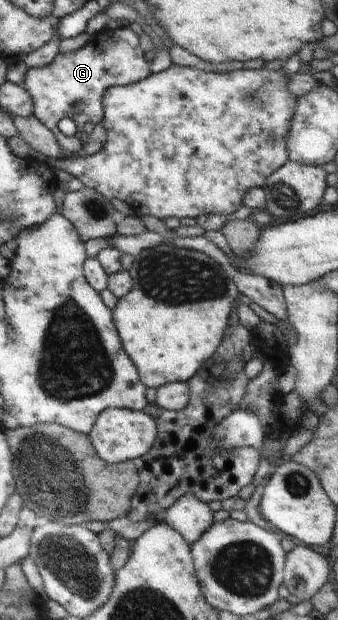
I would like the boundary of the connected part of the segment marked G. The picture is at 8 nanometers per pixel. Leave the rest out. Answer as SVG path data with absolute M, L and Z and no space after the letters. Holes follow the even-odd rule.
M129 26L115 30L105 28L93 35L80 49L59 52L49 64L27 68L23 86L34 103L32 114L51 130L65 153L77 153L83 145L80 140L83 125L87 121L96 124L103 119L103 94L113 86L128 86L144 80L150 74L150 63L144 54L138 36ZM79 101L83 101L85 107L75 112L73 103ZM64 117L70 117L76 123L77 131L73 136L65 136L57 127Z

